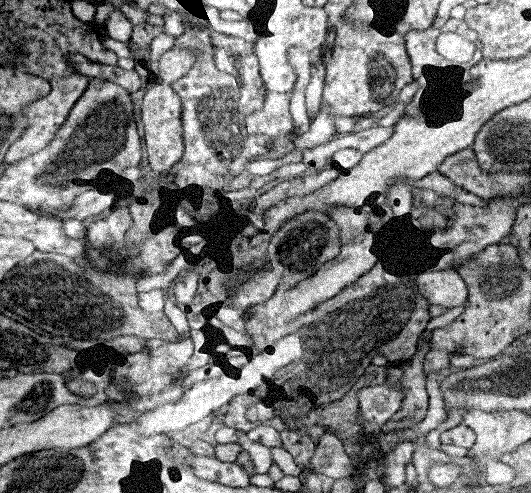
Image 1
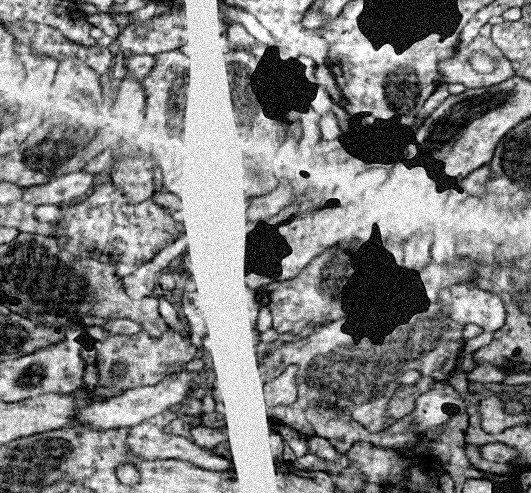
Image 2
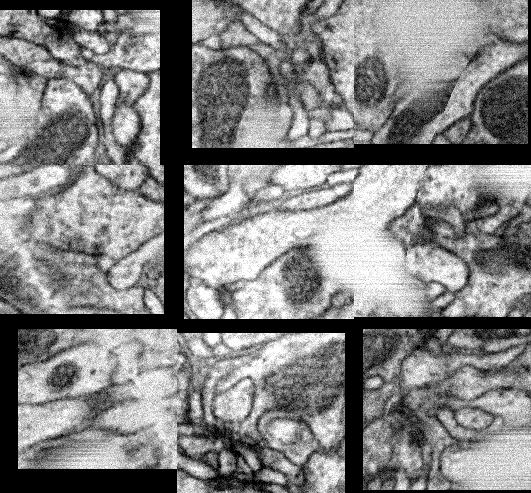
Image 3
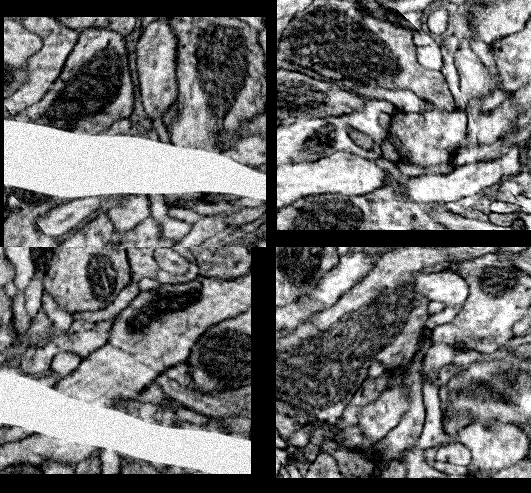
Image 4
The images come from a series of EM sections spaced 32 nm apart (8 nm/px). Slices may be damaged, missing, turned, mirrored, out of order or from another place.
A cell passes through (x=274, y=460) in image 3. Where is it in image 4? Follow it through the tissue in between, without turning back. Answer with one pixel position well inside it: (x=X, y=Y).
(x=299, y=439)

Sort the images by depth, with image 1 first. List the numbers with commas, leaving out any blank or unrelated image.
1, 4, 2, 3

